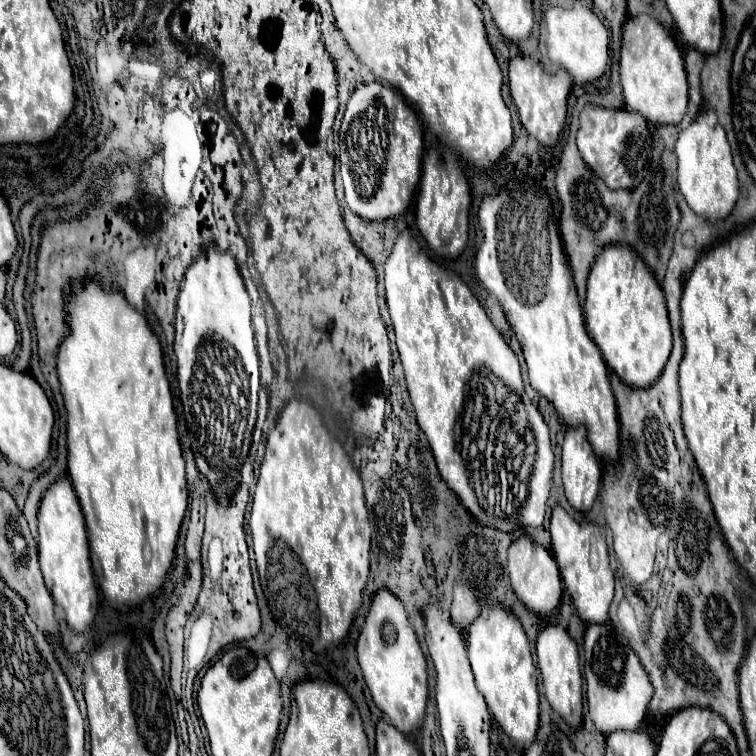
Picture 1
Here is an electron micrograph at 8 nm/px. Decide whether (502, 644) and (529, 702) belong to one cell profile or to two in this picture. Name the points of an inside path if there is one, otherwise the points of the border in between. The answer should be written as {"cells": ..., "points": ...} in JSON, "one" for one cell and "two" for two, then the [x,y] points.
{"cells":"one","points":[[505,678],[528,691]]}

